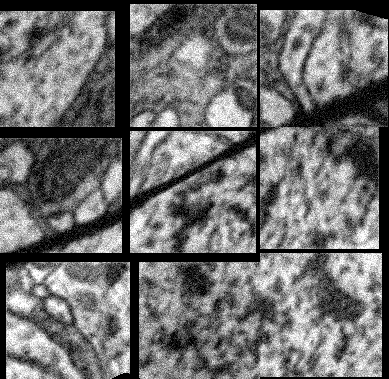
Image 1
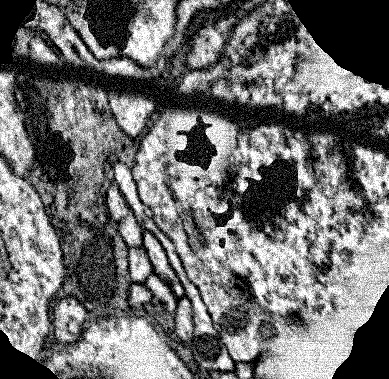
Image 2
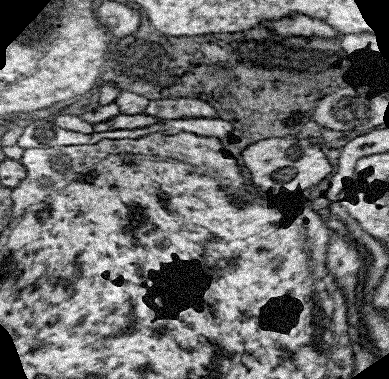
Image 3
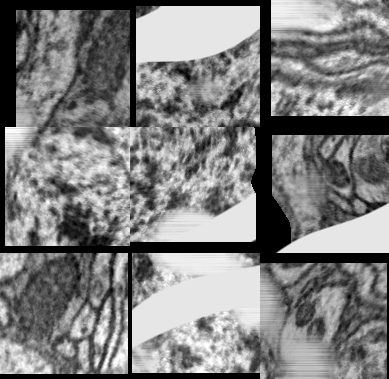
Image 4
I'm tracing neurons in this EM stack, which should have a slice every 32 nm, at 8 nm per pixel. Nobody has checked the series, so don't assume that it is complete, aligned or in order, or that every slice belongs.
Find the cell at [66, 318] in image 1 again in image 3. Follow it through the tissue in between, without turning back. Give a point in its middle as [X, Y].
[9, 172]

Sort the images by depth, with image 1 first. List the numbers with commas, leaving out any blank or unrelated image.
1, 2, 3, 4

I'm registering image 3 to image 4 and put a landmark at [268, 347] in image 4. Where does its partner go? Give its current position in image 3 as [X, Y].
[247, 130]

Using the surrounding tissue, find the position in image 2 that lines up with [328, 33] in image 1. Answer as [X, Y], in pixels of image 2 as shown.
[70, 10]

